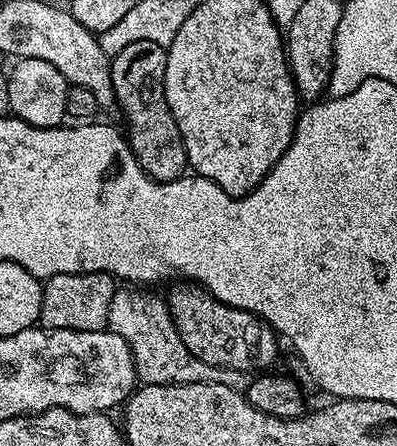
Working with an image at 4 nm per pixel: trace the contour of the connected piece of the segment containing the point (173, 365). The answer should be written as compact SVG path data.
M118 288L110 302L107 327L118 334L131 348L137 379L143 384L220 384L247 393L253 375L234 373L228 368L212 367L209 363L196 359L182 342L180 332L163 302L146 302L135 289Z

